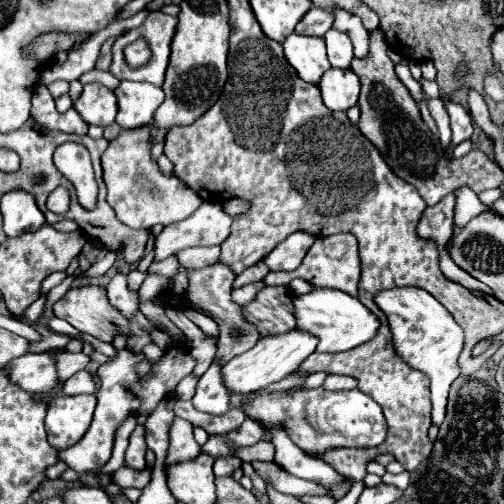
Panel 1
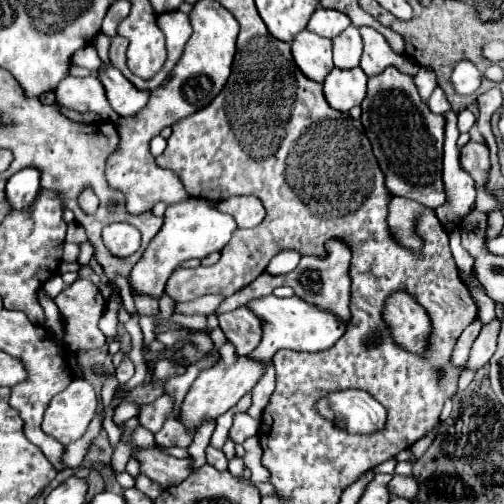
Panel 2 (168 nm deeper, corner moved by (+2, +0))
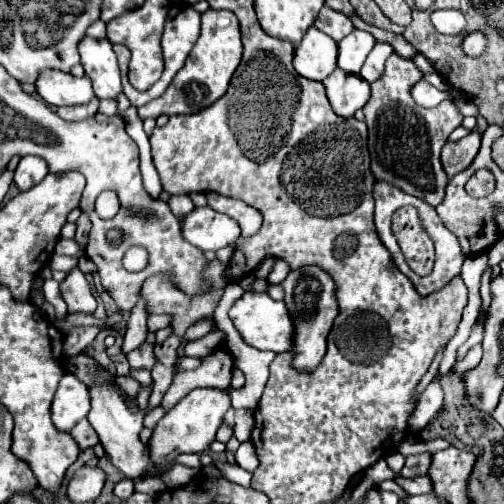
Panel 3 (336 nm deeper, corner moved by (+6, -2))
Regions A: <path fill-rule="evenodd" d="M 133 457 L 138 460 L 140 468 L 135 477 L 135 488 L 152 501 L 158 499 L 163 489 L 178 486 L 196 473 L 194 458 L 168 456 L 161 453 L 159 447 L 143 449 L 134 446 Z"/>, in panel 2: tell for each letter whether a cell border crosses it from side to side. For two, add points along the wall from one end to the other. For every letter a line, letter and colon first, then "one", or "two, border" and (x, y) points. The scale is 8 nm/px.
A: two, border (140, 473), (142, 472), (162, 489)

